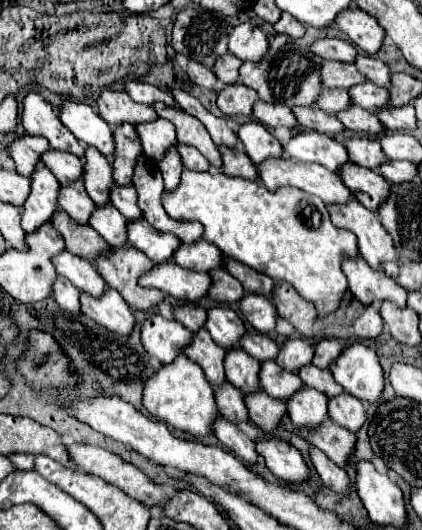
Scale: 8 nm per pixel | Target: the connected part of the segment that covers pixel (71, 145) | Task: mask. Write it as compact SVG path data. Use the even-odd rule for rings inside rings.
M28 94L24 98L22 124L24 124L28 134L46 138L50 142L50 148L66 150L78 158L84 158L86 148L62 124L62 120L54 114L52 106L48 102L44 102L38 94Z

